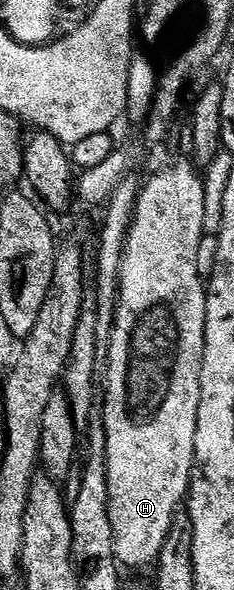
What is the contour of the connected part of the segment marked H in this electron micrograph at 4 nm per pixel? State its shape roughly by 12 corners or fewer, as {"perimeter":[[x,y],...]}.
{"perimeter":[[146,178],[105,400],[118,564],[156,564],[195,471],[205,183]]}

